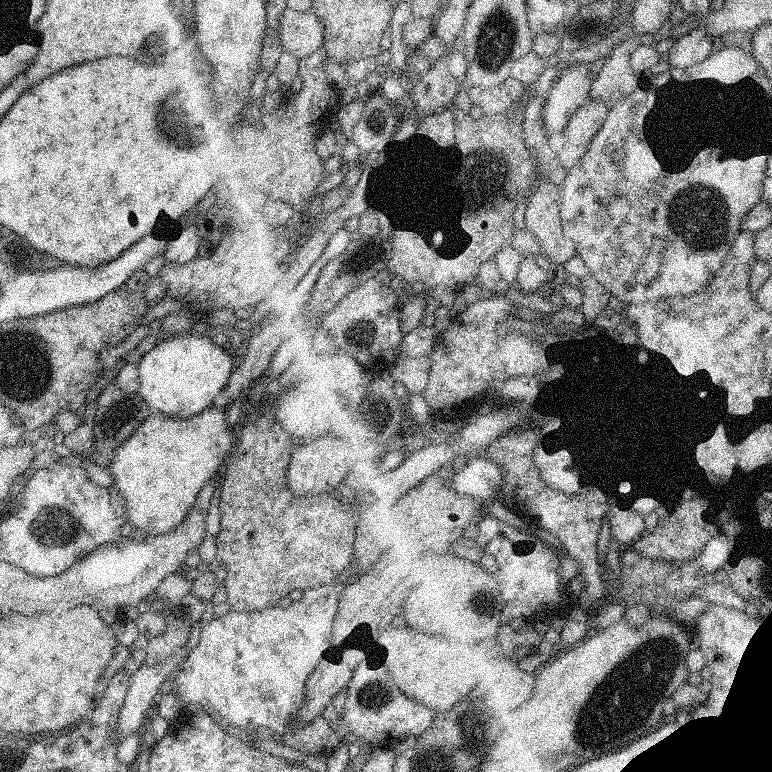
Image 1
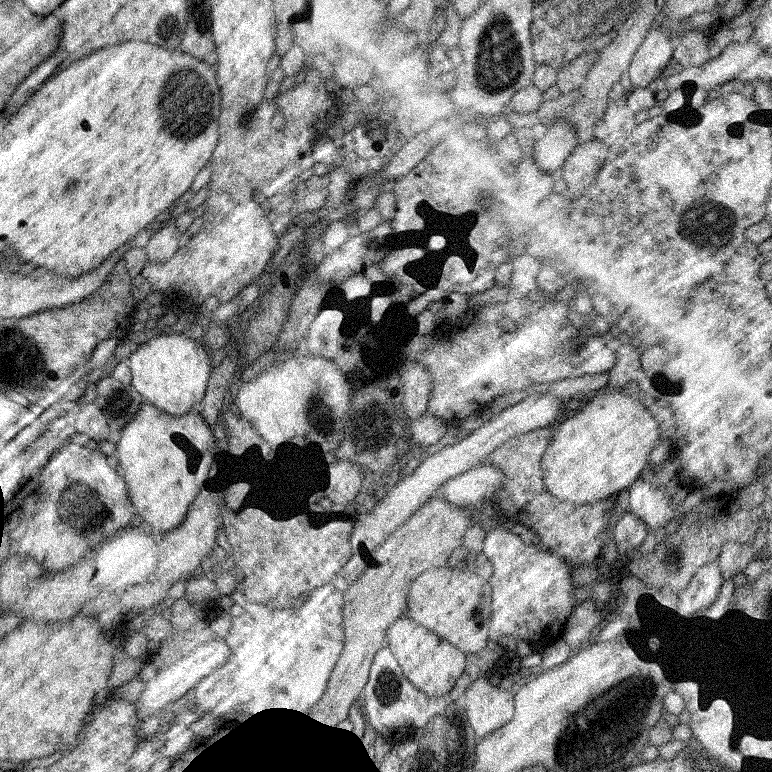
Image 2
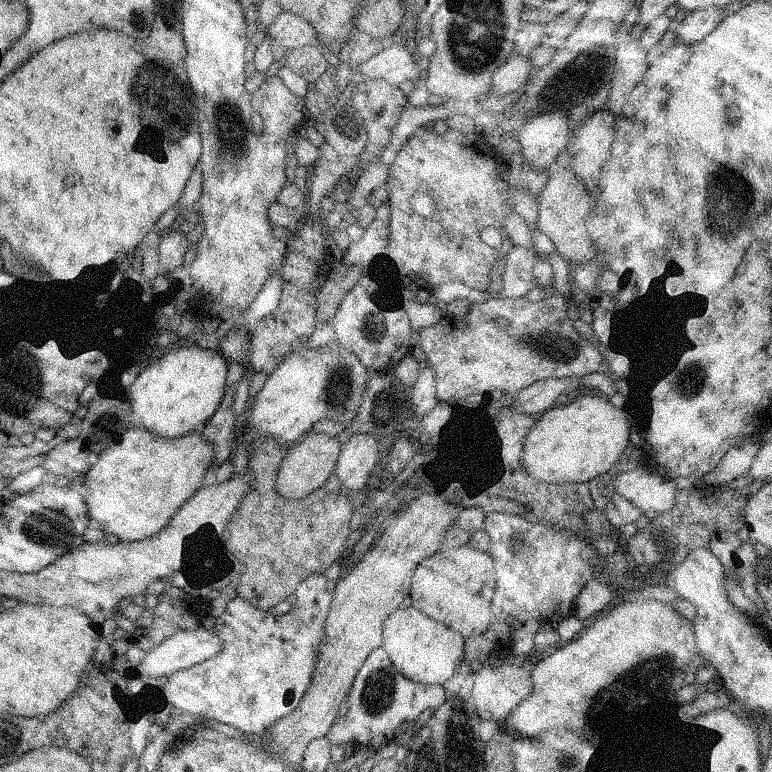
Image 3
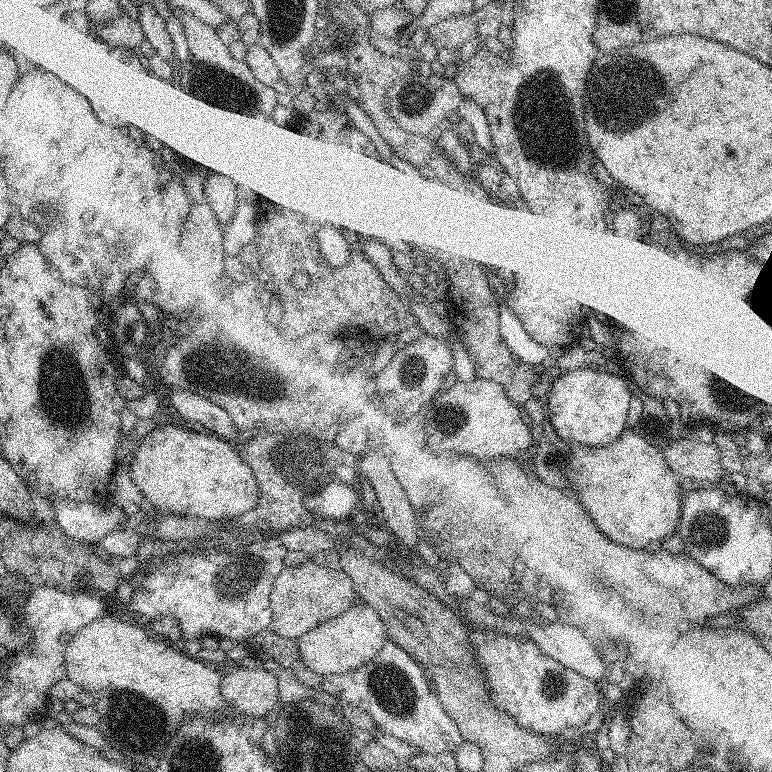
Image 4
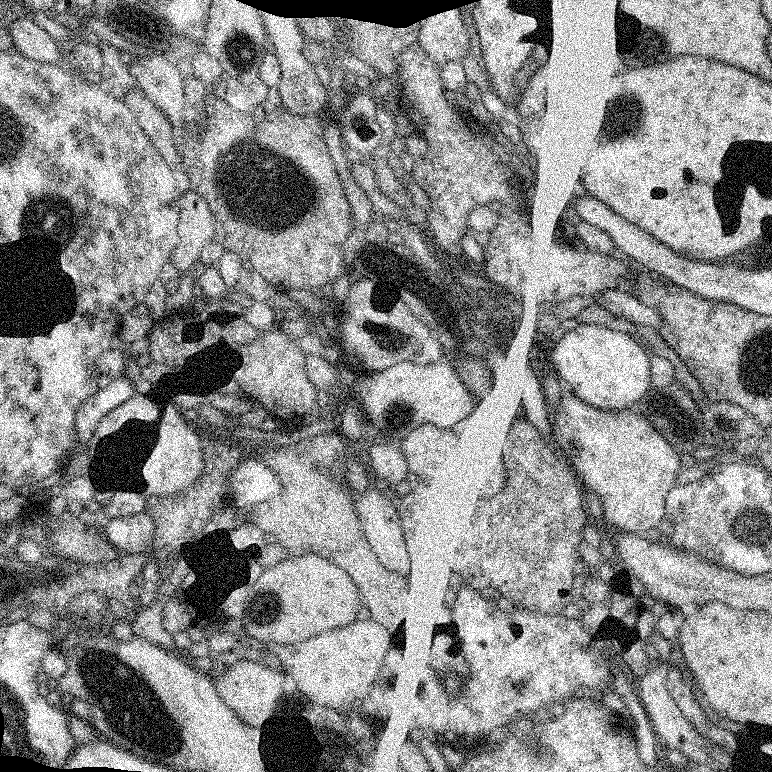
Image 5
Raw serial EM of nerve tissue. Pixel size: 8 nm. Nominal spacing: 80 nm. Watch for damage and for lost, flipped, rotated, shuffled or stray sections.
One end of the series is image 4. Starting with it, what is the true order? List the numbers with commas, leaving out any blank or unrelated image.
4, 3, 2, 1, 5

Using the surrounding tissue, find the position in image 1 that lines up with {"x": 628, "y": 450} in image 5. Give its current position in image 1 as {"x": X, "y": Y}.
{"x": 169, "y": 453}

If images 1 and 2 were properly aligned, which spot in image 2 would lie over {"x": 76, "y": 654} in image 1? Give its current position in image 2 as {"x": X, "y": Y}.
{"x": 72, "y": 676}

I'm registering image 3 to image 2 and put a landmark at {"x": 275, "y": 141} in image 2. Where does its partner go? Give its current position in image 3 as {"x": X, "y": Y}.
{"x": 260, "y": 145}

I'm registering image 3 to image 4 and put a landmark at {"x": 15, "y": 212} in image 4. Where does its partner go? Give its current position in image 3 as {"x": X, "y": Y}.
{"x": 763, "y": 196}

